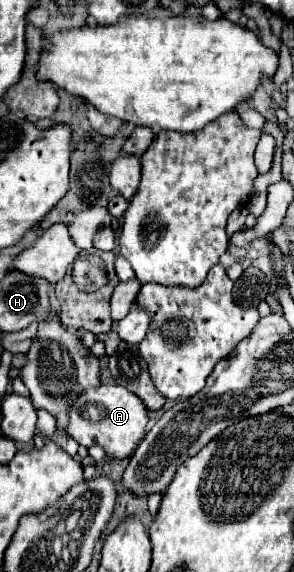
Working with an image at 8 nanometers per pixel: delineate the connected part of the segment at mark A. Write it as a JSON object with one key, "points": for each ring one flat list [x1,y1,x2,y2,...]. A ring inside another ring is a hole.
{"points":[[99,385,85,389,85,393,81,393,81,397,77,397,77,401,69,407,69,423,65,433,83,447,101,445,111,459,127,459,141,441,145,425,147,409,137,395,121,385]]}

